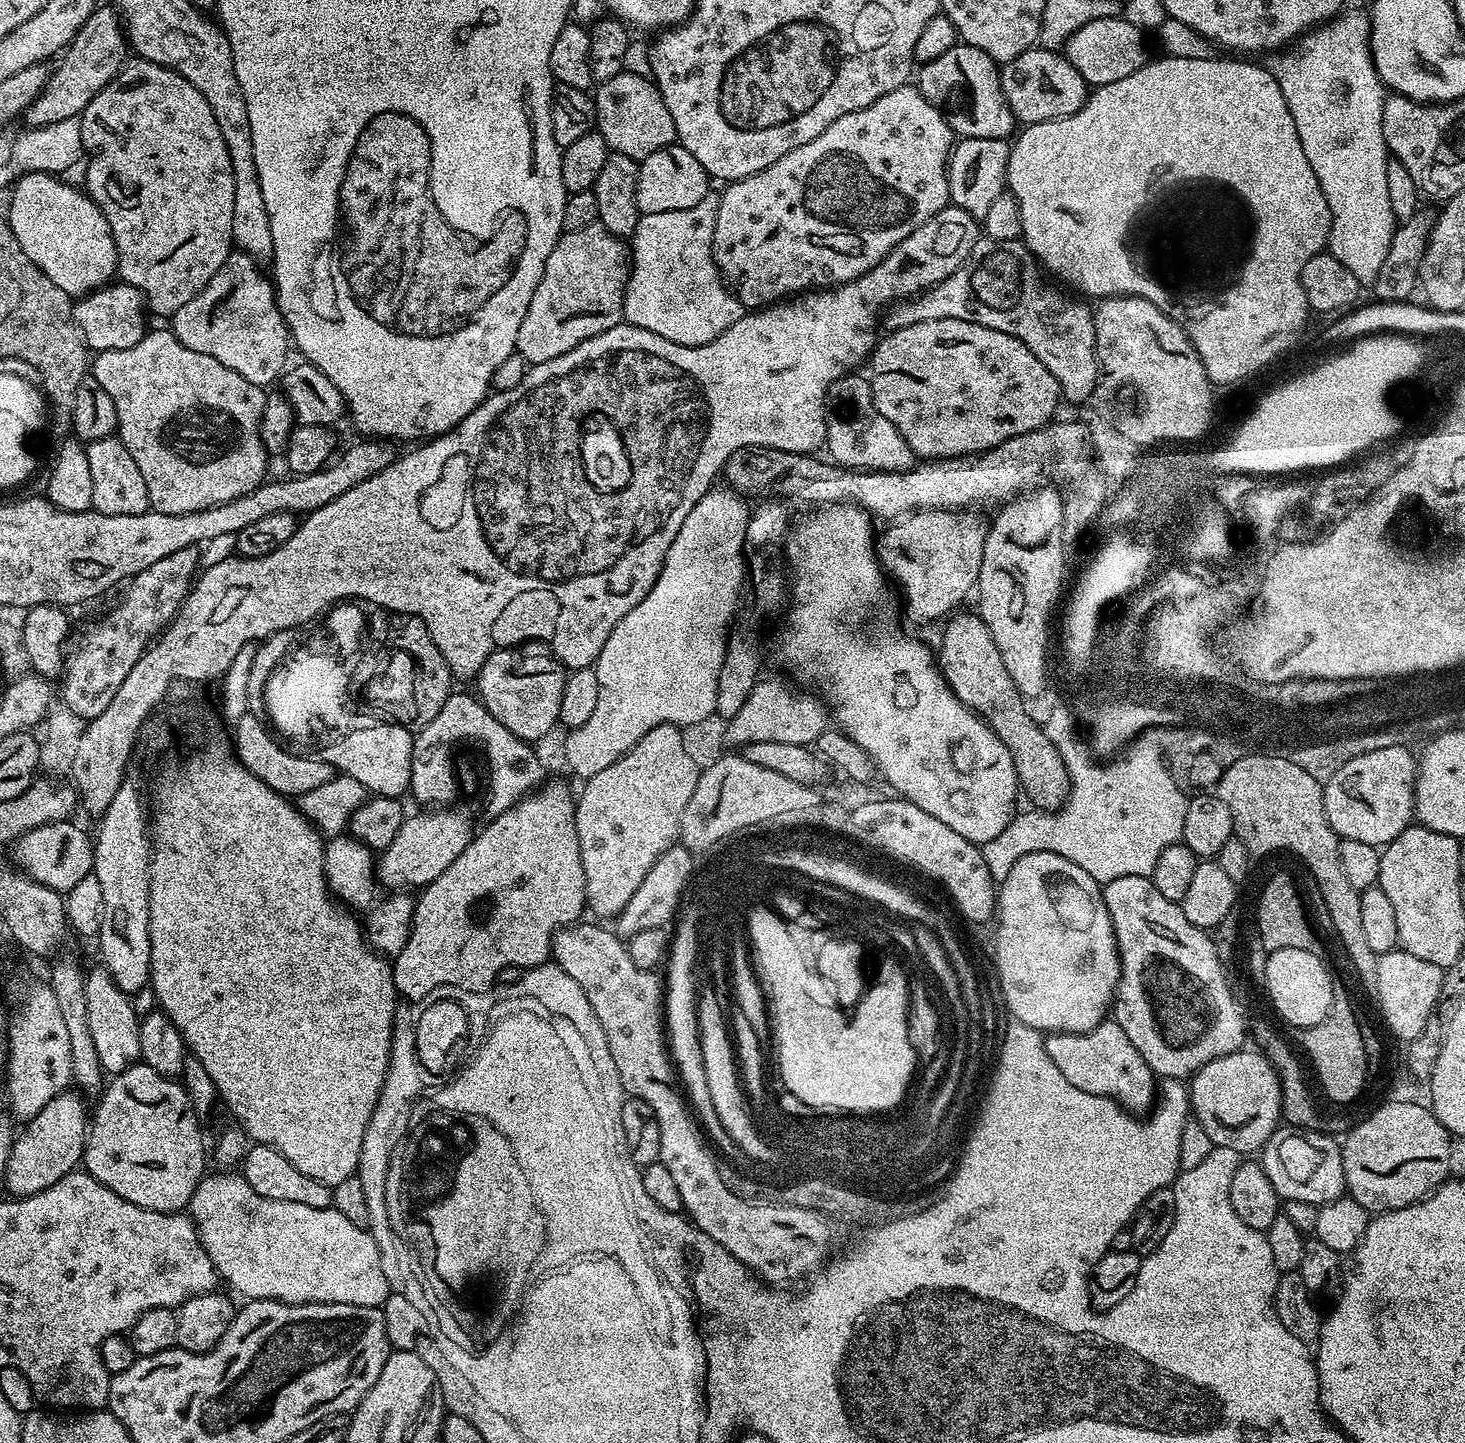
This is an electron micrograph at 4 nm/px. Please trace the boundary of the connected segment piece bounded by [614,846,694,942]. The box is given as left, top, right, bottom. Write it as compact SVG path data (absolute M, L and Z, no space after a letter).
M683 846L667 848L660 855L658 862L654 862L654 866L650 866L650 874L646 874L646 878L642 878L642 886L638 886L638 890L634 890L634 894L630 897L630 902L626 902L623 912L615 917L614 931L617 938L626 942L630 938L634 938L634 934L641 933L642 930L650 930L659 924L668 926L668 923L670 923L669 925L673 923L674 917L681 907L682 897L694 876L692 860L694 860L693 853Z

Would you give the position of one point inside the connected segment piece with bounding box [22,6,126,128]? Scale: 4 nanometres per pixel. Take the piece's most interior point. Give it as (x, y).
(95, 56)

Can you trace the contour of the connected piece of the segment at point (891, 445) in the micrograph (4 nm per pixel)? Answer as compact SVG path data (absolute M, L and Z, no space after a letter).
M849 374L832 383L832 392L848 400L848 404L831 405L828 416L828 443L826 452L842 468L862 472L905 473L917 463L918 458L906 446L906 438L898 434L894 422L882 418L872 401L872 382L867 375Z

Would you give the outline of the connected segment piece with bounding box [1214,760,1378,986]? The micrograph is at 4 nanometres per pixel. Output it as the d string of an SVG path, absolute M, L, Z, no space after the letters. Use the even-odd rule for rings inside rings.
M1236 760L1224 771L1214 792L1226 802L1226 810L1230 810L1234 836L1245 844L1253 857L1276 852L1284 846L1294 849L1295 859L1301 860L1312 871L1324 912L1341 946L1348 951L1361 982L1375 985L1378 956L1366 946L1366 938L1362 935L1362 917L1358 914L1362 911L1361 893L1350 886L1342 870L1342 858L1338 858L1341 837L1320 813L1319 788L1315 788L1300 769L1284 763L1284 760ZM1264 780L1268 788L1260 788Z

